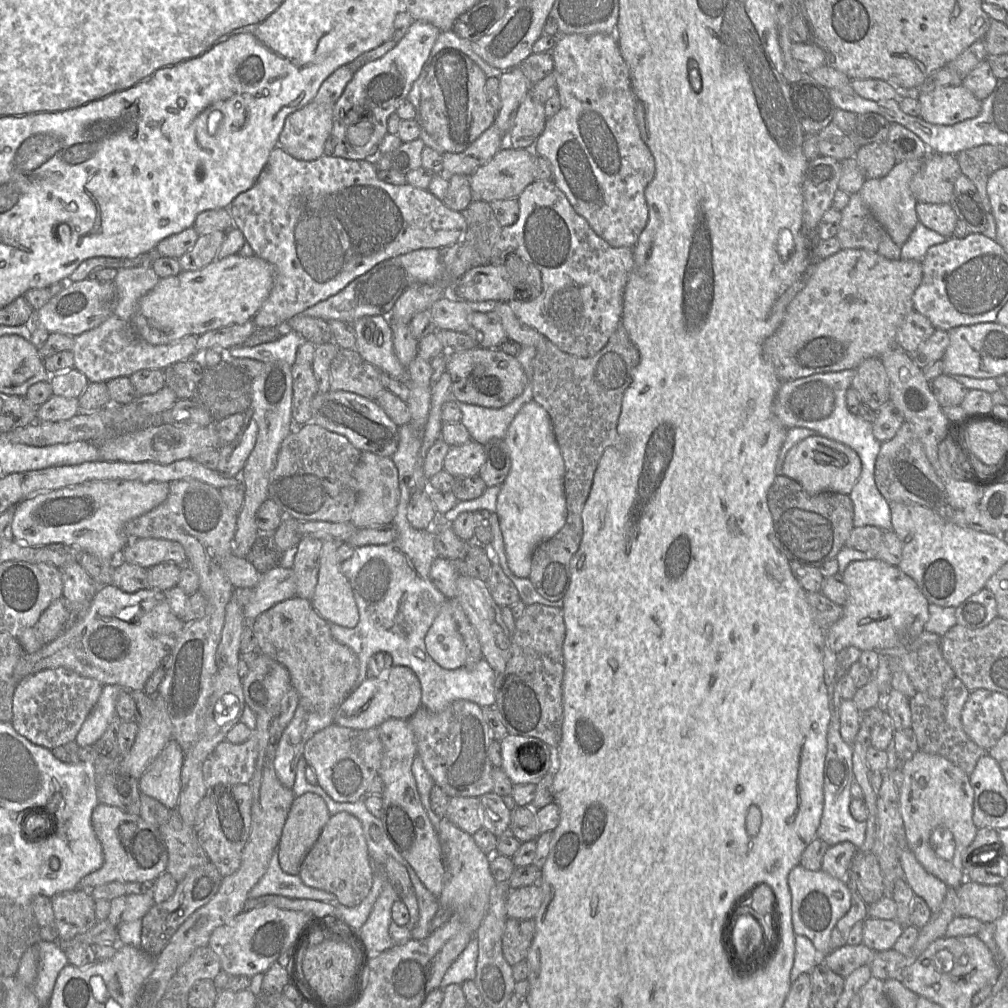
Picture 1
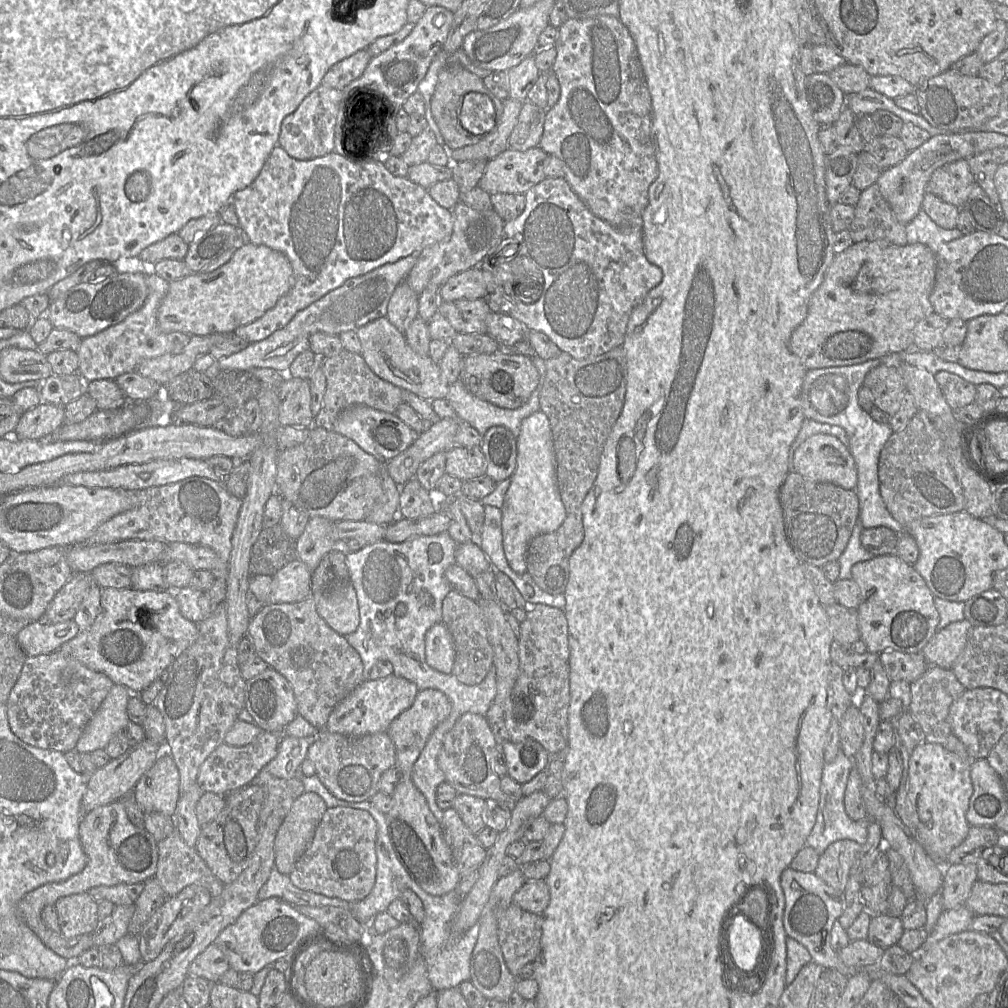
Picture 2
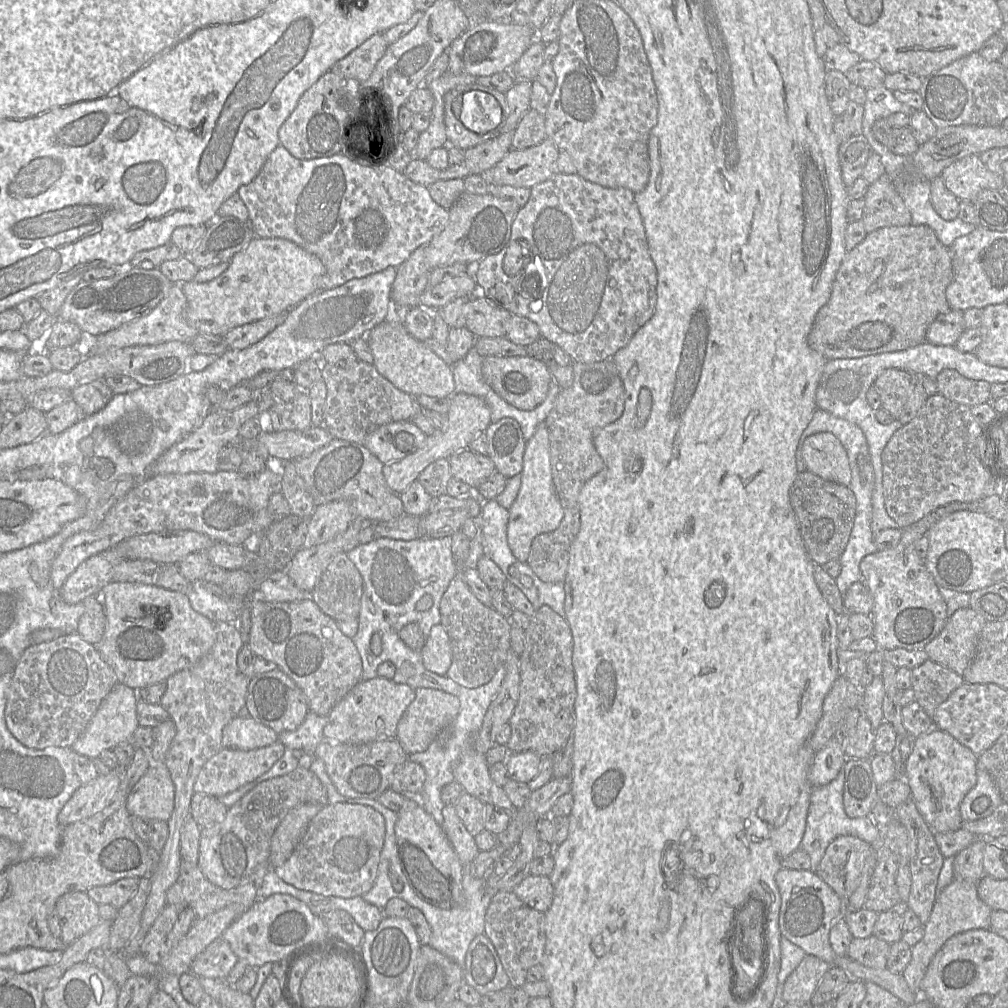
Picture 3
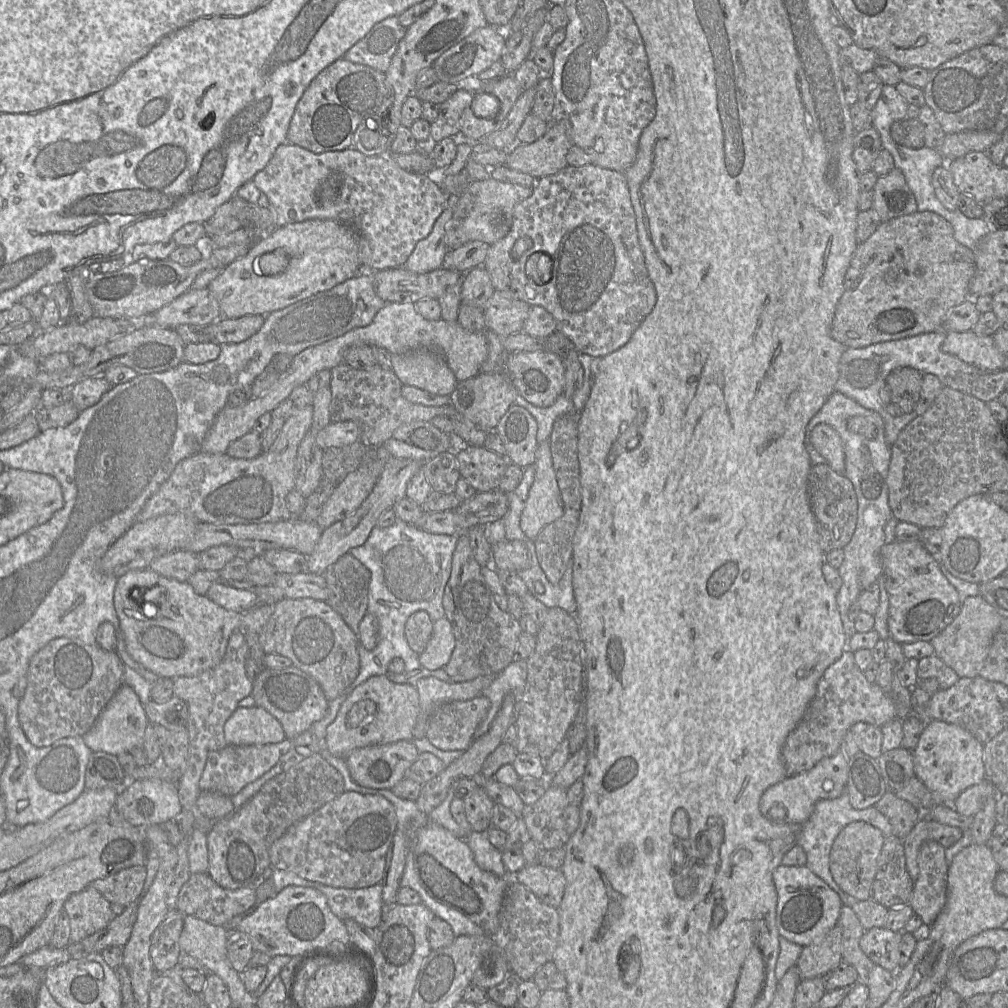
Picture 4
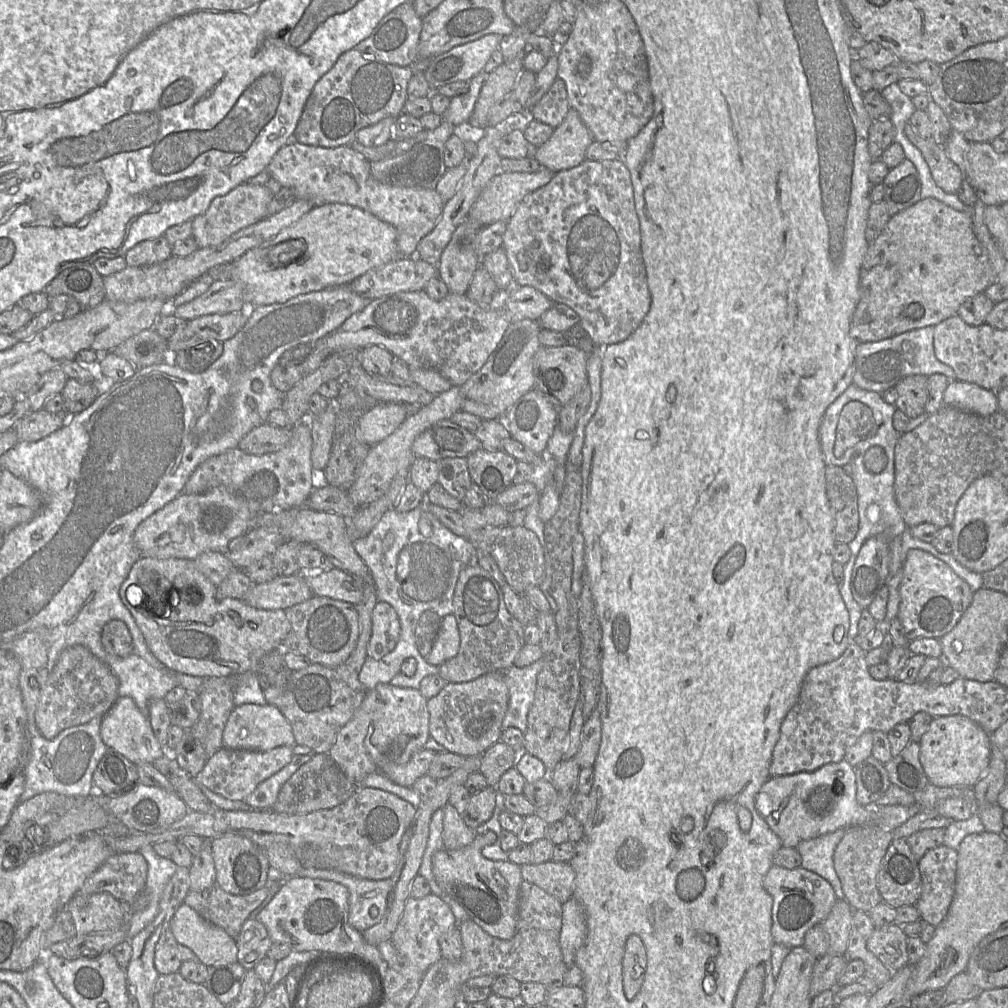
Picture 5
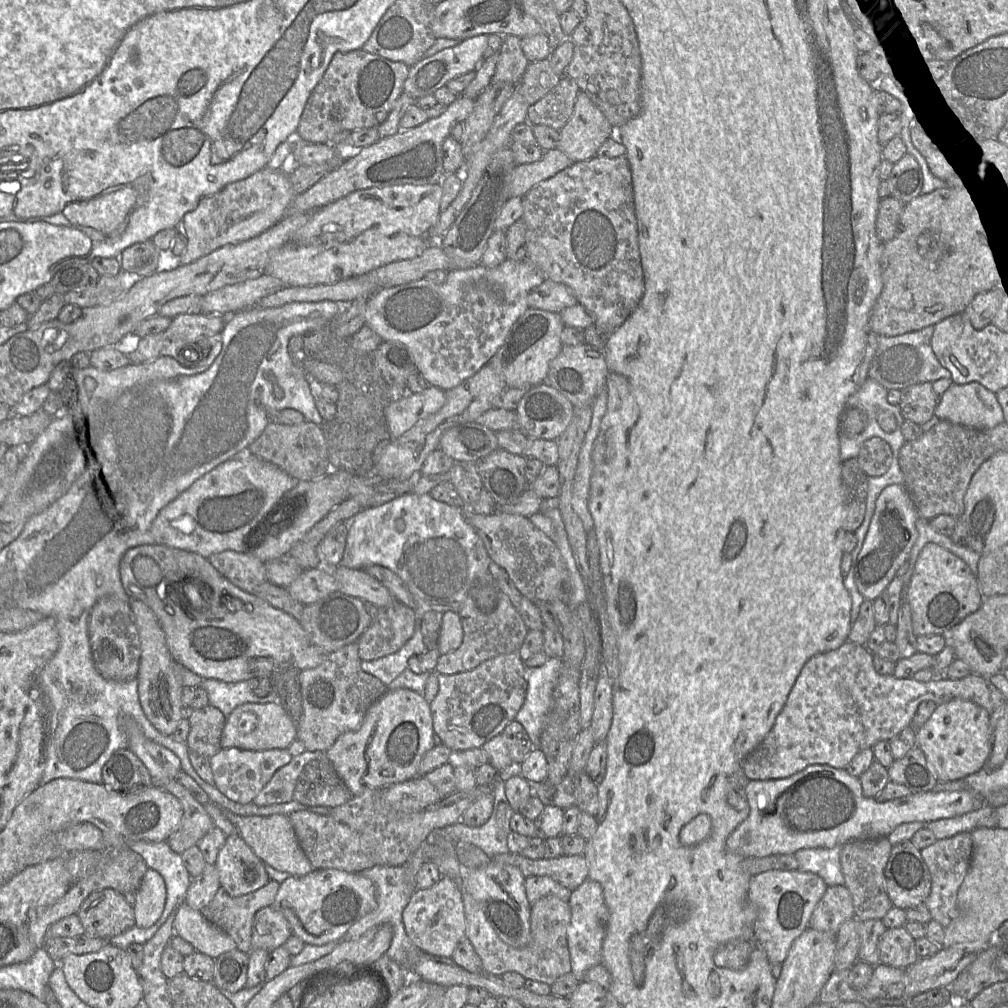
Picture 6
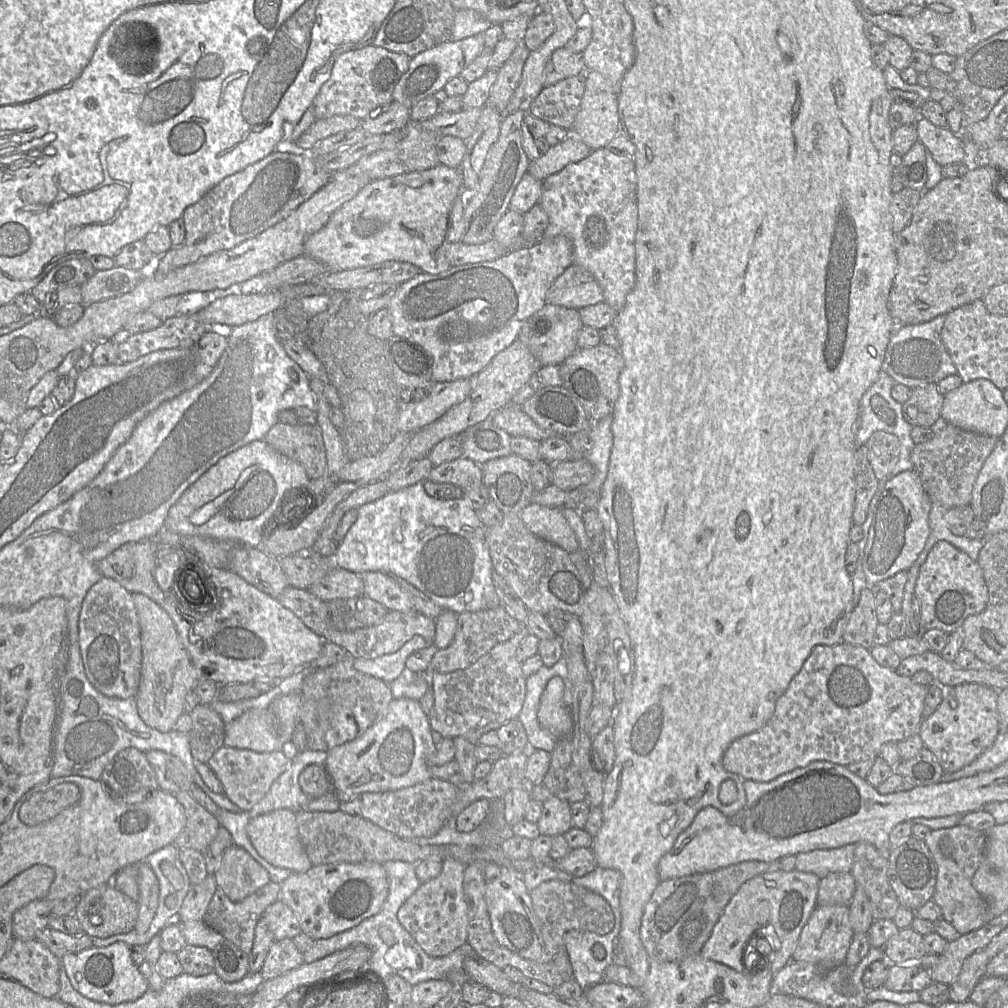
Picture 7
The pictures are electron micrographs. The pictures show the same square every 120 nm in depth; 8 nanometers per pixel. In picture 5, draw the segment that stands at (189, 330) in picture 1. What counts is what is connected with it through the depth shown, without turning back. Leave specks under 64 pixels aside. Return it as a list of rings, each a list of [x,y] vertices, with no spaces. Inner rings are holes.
[[[340,203],[325,204],[314,207],[297,222],[282,229],[274,237],[245,252],[232,263],[231,278],[221,280],[235,280],[241,284],[243,299],[248,308],[284,303],[301,294],[349,284],[368,271],[394,261],[400,257],[396,237],[397,232],[393,226],[361,208]],[[294,239],[299,239],[302,242],[297,247],[302,248],[303,253],[286,266],[272,266],[267,259],[268,251],[277,244]]]

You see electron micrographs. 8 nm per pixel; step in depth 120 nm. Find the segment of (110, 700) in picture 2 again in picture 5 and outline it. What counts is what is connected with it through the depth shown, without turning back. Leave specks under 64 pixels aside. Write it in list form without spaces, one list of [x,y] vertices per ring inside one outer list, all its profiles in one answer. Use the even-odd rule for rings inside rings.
[[[118,697],[102,719],[100,735],[109,749],[122,754],[135,765],[153,763],[167,752],[155,737],[149,718],[143,715],[130,697]]]

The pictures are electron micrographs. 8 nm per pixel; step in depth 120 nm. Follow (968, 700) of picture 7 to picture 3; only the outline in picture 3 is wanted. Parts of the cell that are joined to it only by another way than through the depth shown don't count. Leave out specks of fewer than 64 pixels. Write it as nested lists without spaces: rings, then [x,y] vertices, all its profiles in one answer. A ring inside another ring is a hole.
[[[937,727],[914,739],[913,749],[906,766],[905,779],[910,786],[912,799],[918,811],[933,832],[952,832],[962,828],[960,805],[965,795],[976,785],[977,764],[976,754]]]

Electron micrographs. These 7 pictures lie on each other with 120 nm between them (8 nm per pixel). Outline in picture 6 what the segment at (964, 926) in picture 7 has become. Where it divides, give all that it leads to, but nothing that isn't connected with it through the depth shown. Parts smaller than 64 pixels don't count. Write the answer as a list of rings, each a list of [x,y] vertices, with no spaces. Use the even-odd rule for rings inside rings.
[[[960,832],[949,838],[937,839],[934,844],[921,849],[922,857],[928,866],[932,880],[930,895],[925,904],[932,919],[941,923],[943,927],[947,927],[959,914],[957,895],[968,873],[972,850],[971,832]]]

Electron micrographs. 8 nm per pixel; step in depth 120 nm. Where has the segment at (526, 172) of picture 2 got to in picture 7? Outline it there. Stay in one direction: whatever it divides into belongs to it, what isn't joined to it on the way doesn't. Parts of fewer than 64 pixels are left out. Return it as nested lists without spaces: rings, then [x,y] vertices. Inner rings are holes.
[[[596,71],[583,75],[585,92],[570,131],[577,134],[591,151],[606,147],[619,134],[618,96]]]

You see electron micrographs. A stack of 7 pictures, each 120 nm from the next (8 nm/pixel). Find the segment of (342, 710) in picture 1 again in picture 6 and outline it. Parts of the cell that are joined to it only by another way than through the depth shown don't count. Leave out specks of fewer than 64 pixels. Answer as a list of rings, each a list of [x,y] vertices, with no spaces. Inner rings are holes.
[[[409,689],[388,690],[367,711],[357,730],[342,734],[325,752],[353,796],[419,776],[424,755],[435,747],[429,703]]]

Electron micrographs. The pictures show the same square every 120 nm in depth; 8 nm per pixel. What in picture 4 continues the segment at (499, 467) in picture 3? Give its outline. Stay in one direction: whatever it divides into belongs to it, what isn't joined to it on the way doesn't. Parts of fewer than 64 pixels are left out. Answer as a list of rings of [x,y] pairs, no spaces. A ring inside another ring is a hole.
[[[513,404],[498,422],[495,432],[506,449],[509,463],[522,468],[535,463],[538,425],[532,414],[523,406]]]

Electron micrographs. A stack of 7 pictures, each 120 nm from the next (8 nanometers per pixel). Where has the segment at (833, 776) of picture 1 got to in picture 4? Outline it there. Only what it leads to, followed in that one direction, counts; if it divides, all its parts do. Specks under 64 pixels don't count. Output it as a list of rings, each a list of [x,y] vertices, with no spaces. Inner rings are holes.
[[[847,789],[834,799],[820,800],[816,803],[814,810],[809,819],[802,825],[797,838],[799,845],[806,854],[806,867],[824,881],[834,892],[839,896],[843,906],[850,907],[859,901],[852,896],[844,893],[834,881],[829,869],[830,852],[832,845],[839,833],[850,823],[863,821],[878,828],[884,837],[893,835],[892,826],[889,820],[878,811],[875,807],[869,807],[862,810],[857,810],[850,804],[849,794]]]

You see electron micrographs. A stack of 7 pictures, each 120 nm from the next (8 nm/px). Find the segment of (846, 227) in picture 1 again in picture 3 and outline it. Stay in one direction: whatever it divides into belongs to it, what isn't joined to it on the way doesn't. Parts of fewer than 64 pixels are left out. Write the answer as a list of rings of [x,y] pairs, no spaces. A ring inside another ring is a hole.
[[[887,174],[871,183],[863,197],[865,206],[861,220],[867,233],[882,227],[911,224],[911,214],[905,202]]]

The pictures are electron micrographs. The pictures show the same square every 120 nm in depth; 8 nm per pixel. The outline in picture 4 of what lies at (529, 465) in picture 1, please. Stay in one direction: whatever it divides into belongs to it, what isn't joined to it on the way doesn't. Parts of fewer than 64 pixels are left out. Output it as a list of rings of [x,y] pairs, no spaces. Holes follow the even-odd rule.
[[[549,440],[538,444],[534,465],[535,479],[520,519],[521,530],[528,539],[533,541],[547,525],[564,514]]]

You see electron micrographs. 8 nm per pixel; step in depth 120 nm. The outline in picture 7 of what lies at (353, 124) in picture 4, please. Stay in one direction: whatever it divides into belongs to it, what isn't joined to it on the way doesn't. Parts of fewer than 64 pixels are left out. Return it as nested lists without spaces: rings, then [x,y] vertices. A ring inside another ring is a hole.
[[[372,44],[340,54],[332,67],[329,79],[321,86],[311,104],[316,120],[332,116],[352,116],[364,121],[378,108],[393,101],[393,90],[407,71],[410,57]]]

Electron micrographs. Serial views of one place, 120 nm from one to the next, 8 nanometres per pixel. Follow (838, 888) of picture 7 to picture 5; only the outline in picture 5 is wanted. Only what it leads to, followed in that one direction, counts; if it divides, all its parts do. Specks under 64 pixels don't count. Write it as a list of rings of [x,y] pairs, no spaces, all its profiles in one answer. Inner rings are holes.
[[[838,899],[828,916],[805,934],[805,949],[817,959],[825,955],[845,955],[852,927],[853,909],[845,899]]]

